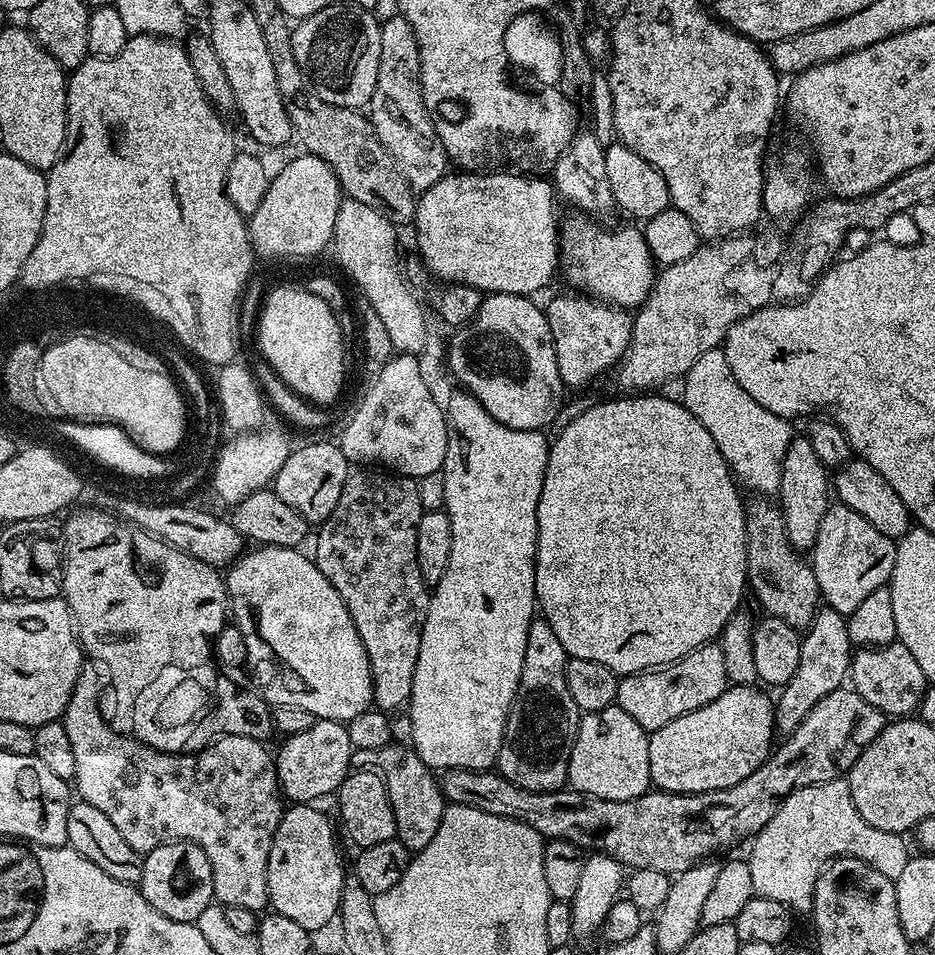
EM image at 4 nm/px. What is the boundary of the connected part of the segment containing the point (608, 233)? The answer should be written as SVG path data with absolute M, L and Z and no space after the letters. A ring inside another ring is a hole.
M580 214L565 224L563 221L560 246L563 267L568 267L564 276L581 294L617 308L635 310L650 294L654 279L654 261L644 233L639 227L600 229L596 224L595 219Z

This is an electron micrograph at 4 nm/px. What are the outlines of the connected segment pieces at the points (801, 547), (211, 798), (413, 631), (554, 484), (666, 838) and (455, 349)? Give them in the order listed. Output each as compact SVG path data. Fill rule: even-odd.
M793 435L786 450L786 458L782 460L778 503L784 511L786 538L790 540L790 546L794 546L801 554L811 553L816 545L818 530L822 526L822 518L826 518L826 510L830 507L830 470L818 459L807 435Z
M86 662L80 668L78 682L70 694L62 722L74 749L74 792L83 803L95 806L114 822L118 834L141 854L153 852L158 846L172 840L189 840L210 858L212 895L221 905L242 907L257 914L269 907L268 859L274 834L282 815L280 779L276 773L273 753L267 752L252 736L224 734L221 740L201 750L197 756L160 752L140 743L139 740L115 732L113 725L100 713L100 676L95 663Z
M356 470L349 475L348 481L342 486L342 494L338 498L338 506L334 506L330 518L326 518L324 523L319 525L317 532L320 533L316 536L314 559L318 570L322 570L322 574L326 574L326 582L330 582L330 586L334 586L334 590L338 590L342 602L346 602L346 610L350 610L350 618L354 618L354 626L358 630L358 638L362 638L362 646L366 646L366 654L370 658L373 705L379 711L389 714L395 713L395 708L403 709L412 693L414 666L418 662L418 650L422 646L422 626L426 622L426 614L428 613L430 585L422 578L422 570L418 566L418 522L424 512L425 510L419 498L419 486L413 477L389 474L384 470Z
M628 394L623 397L625 400L593 403L574 422L555 433L548 449L542 494L538 498L536 602L542 619L548 623L550 630L554 630L554 635L558 637L558 642L562 642L569 657L602 662L602 666L616 673L617 677L663 668L665 664L673 664L704 644L713 643L728 619L741 607L740 599L744 592L746 596L748 582L745 501L740 500L741 489L732 470L726 458L722 458L722 450L718 450L714 438L710 438L706 426L702 426L702 422L698 422L698 418L694 418L694 414L690 414L679 399L667 400L656 395L660 394Z
M851 687L836 688L822 702L818 702L802 718L802 722L792 732L787 733L784 745L777 747L769 755L764 764L750 774L742 782L729 788L714 790L713 792L661 792L649 790L638 798L629 800L603 800L587 796L585 792L575 790L561 790L559 792L531 792L506 777L499 771L475 772L461 768L449 768L439 777L440 788L444 792L444 799L448 804L458 806L474 806L474 810L482 810L486 814L494 814L498 818L517 820L529 824L538 834L548 840L568 840L582 850L591 850L596 854L612 856L625 869L641 868L642 870L662 870L675 874L686 870L690 866L699 864L701 860L715 857L715 852L736 844L739 840L747 841L761 832L774 818L780 808L780 801L784 800L795 788L814 786L822 782L839 780L852 767L852 763L860 757L860 752L878 738L883 730L886 717L866 698L852 691Z
M515 291L494 292L485 295L482 306L478 306L478 314L472 319L470 324L464 325L463 328L457 328L451 333L452 341L448 344L448 364L452 367L454 375L460 379L459 384L463 391L469 392L474 398L478 398L478 402L482 402L482 406L486 406L486 410L498 422L502 422L502 426L510 426L514 430L530 430L538 432L547 429L555 420L561 407L566 401L566 389L562 378L558 374L558 358L554 354L554 338L550 334L550 326L548 325L548 313L543 307L540 308L532 300L527 300L527 295L517 294Z

